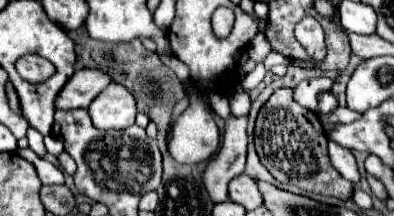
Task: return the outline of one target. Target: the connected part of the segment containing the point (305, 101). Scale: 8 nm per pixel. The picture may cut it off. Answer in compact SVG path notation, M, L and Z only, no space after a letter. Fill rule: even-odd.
M313 78L313 80L303 80L295 88L295 100L304 108L313 112L317 111L319 94L329 92L333 82L329 78Z

